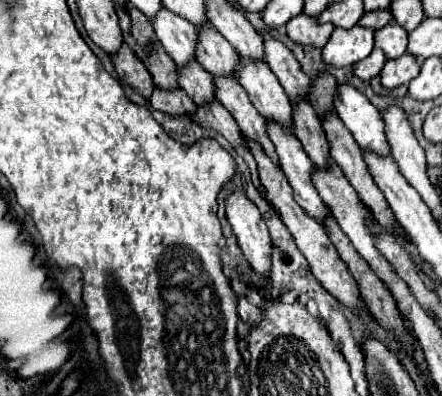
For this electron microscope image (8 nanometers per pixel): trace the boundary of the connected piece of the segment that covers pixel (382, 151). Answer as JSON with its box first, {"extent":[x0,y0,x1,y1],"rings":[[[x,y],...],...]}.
{"extent":[335,85,391,157],"rings":[[[339,85],[335,113],[363,151],[375,153],[379,157],[391,155],[391,147],[385,135],[385,121],[365,95],[349,85]]]}

